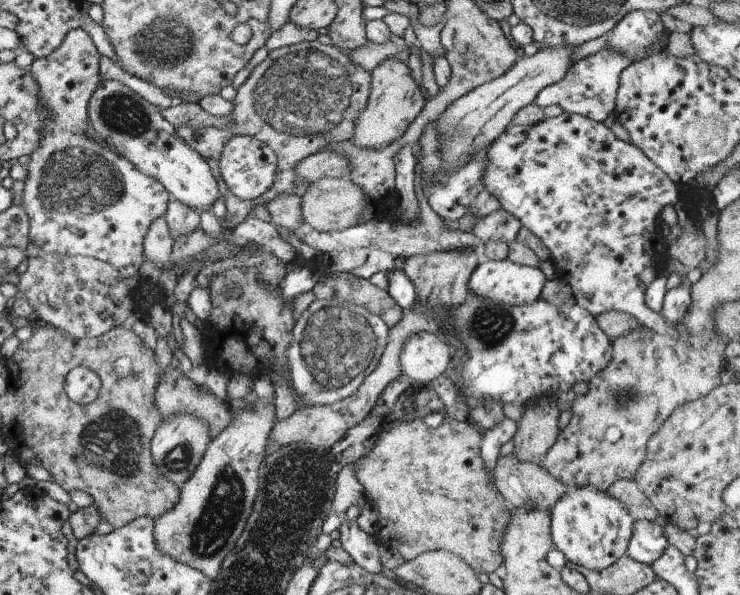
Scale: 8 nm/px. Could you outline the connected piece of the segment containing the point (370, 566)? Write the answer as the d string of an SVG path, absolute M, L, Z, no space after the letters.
M343 520L338 528L340 532L340 545L353 560L357 566L360 566L369 572L369 574L383 574L383 568L380 565L378 541L375 537L367 534L359 526L357 522L349 523L350 520Z

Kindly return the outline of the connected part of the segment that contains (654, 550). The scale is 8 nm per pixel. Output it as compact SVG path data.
M645 519L636 520L625 553L640 563L653 564L668 545L661 524Z

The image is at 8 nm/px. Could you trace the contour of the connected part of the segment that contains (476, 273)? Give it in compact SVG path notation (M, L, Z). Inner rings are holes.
M509 259L478 264L468 280L468 292L479 298L507 306L519 306L539 299L545 277L538 268L513 264Z

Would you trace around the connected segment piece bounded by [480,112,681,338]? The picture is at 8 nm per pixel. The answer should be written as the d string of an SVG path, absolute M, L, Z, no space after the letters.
M562 112L556 117L543 119L534 125L509 124L488 145L485 154L487 154L488 164L485 166L485 170L483 170L480 188L492 194L497 199L501 210L505 210L507 214L512 214L518 220L521 227L525 227L543 243L543 246L549 251L550 261L554 266L556 277L566 282L566 285L569 286L573 293L574 302L577 305L583 308L583 310L587 310L593 316L599 316L599 314L609 312L610 310L626 312L633 319L636 319L639 324L648 328L651 332L655 332L655 334L671 336L671 338L677 338L681 334L681 328L675 325L668 325L659 313L653 312L646 307L644 300L647 286L655 280L657 266L663 266L661 258L653 260L655 254L660 253L656 247L657 244L655 244L655 242L659 242L659 236L657 236L657 218L659 218L663 206L674 205L677 201L681 201L676 184L673 184L661 172L658 166L655 166L636 146L617 138L605 124L598 123L578 114L567 114L566 112Z

